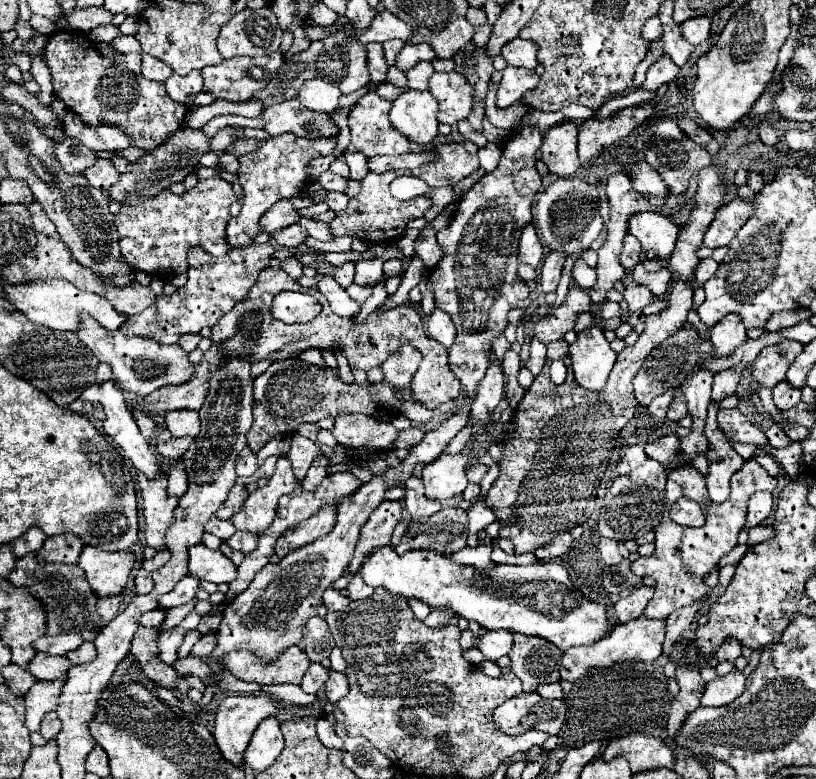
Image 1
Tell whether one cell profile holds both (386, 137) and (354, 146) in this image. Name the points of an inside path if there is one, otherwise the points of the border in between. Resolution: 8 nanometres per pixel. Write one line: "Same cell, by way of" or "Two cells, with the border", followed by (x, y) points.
Same cell, by way of (369, 135)

